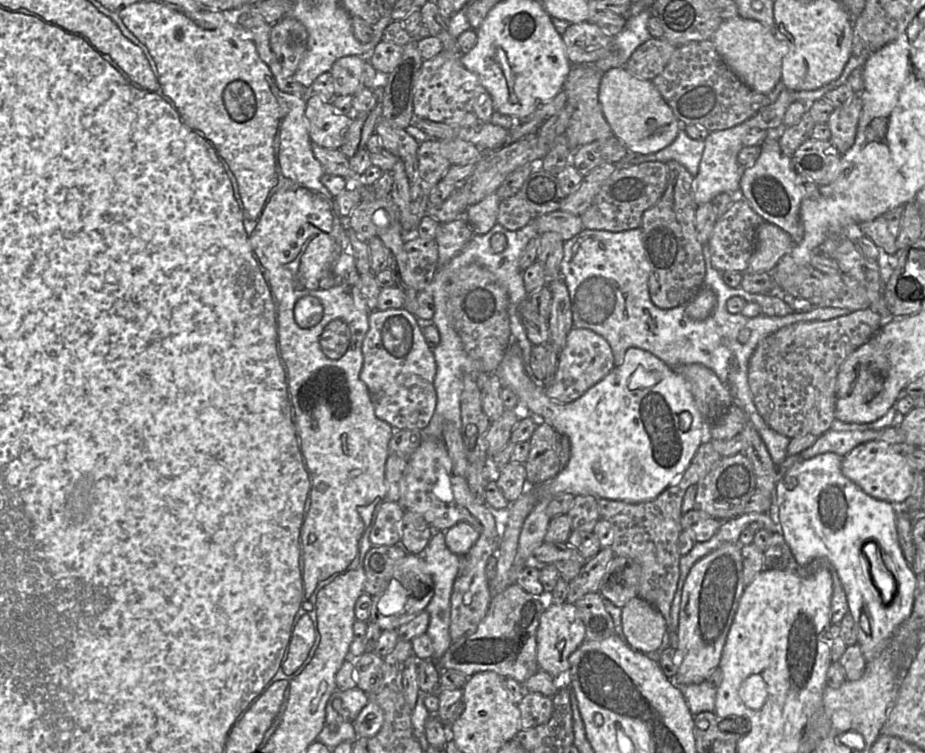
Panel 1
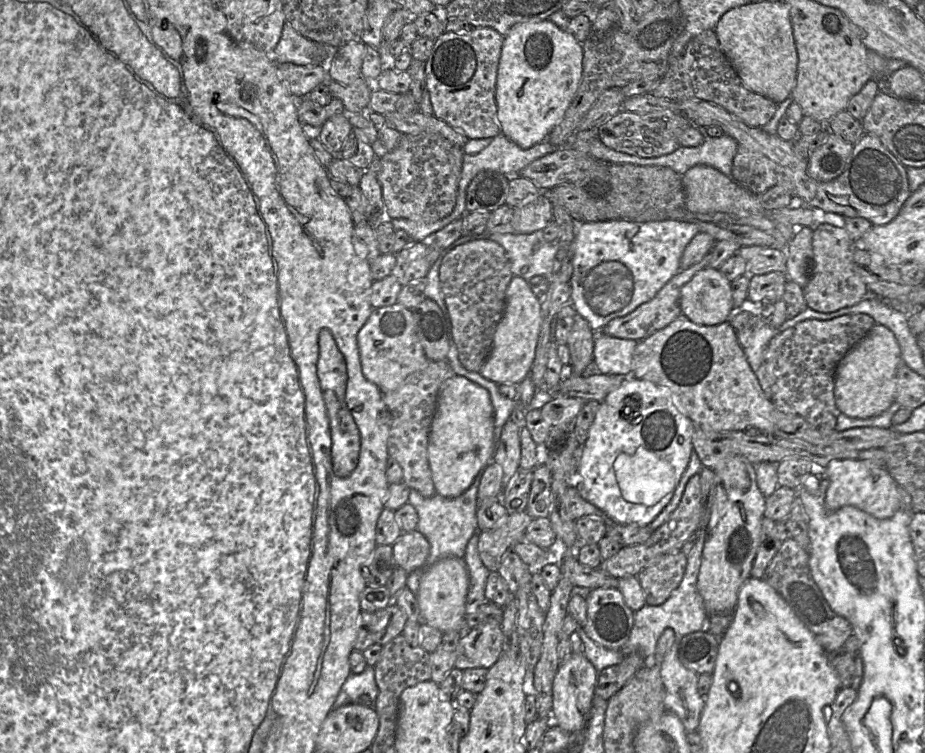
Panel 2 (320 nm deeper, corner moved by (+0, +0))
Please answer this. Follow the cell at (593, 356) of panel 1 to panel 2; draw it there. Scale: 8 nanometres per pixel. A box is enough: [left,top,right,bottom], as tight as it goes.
[601,252,710,341]

